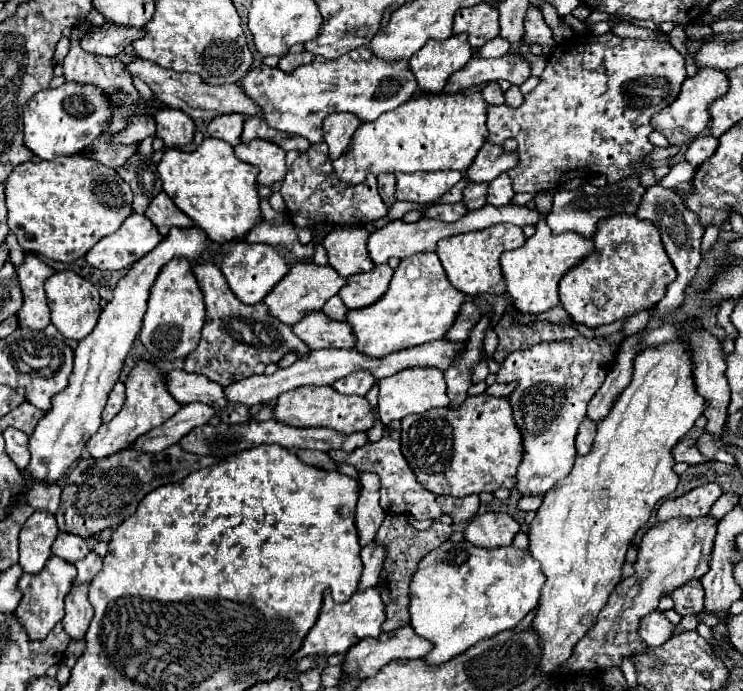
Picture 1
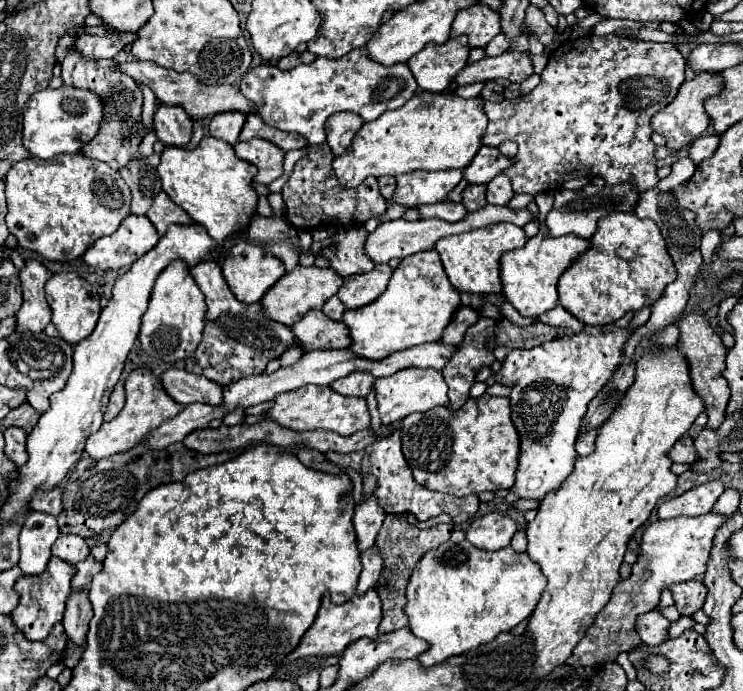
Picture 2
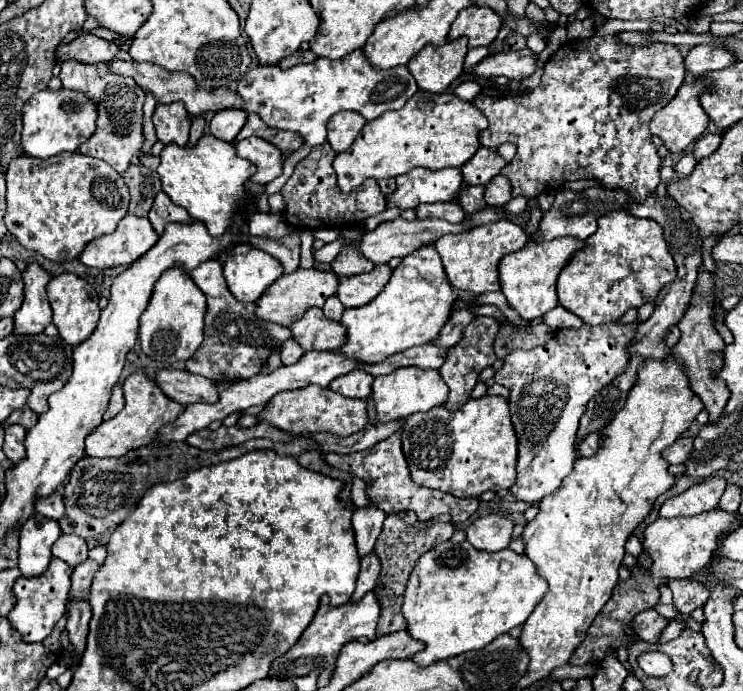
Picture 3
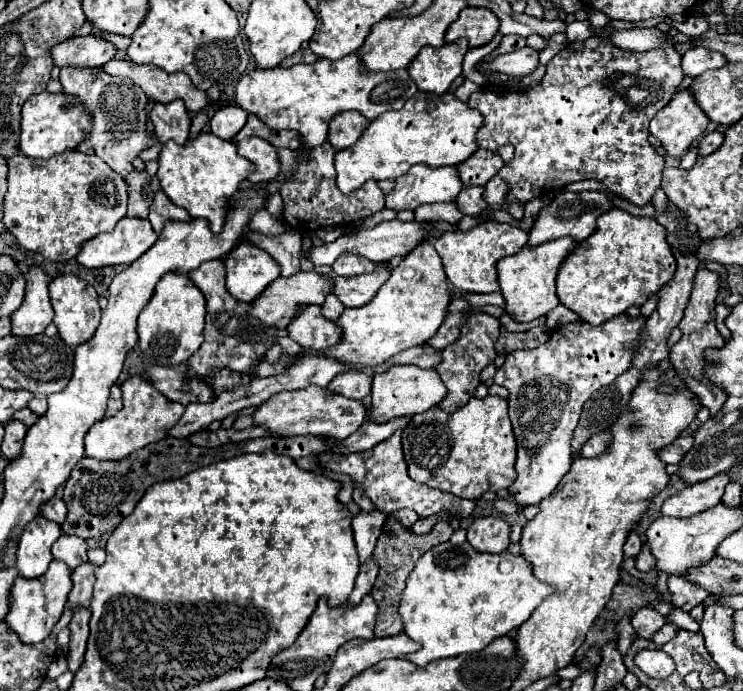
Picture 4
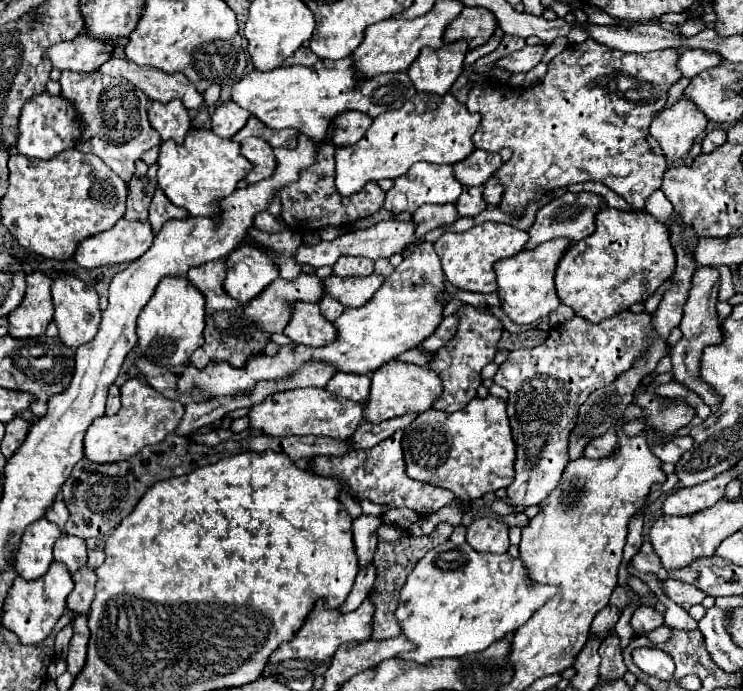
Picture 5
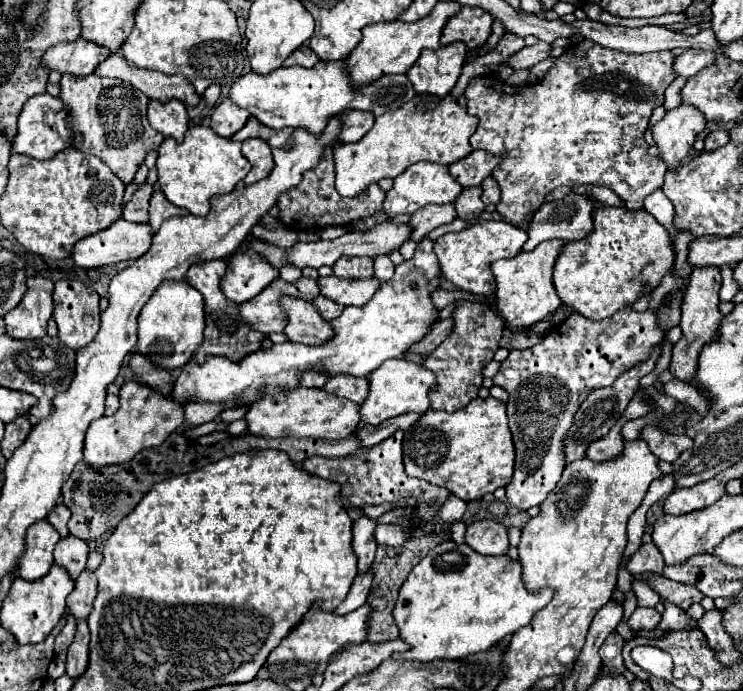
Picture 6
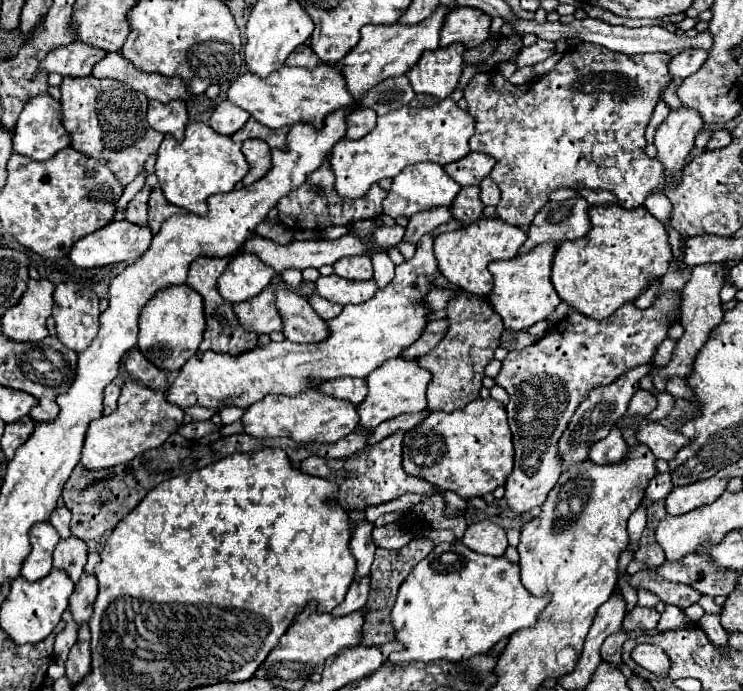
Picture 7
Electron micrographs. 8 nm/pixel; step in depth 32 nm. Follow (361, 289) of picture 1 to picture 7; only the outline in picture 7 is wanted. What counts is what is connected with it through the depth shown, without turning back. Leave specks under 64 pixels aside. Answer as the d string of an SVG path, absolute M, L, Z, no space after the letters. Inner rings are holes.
M332 274L332 276L326 276L326 278L320 276L316 280L316 290L326 300L332 300L332 302L346 306L346 304L362 304L362 302L370 300L376 294L378 286L376 286L374 280L354 282L354 280L338 278L336 274Z

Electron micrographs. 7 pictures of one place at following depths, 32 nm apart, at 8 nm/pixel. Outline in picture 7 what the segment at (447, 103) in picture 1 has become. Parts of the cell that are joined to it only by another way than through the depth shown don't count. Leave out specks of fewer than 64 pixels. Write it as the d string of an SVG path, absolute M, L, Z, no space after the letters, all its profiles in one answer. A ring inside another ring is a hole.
M416 94L416 98L410 104L404 104L396 112L388 112L384 116L378 116L378 124L372 132L368 132L360 140L340 140L332 148L332 170L334 170L334 188L338 196L342 198L362 198L372 184L376 184L382 178L394 178L398 176L406 166L418 164L418 162L436 162L436 164L450 164L466 154L470 154L468 140L474 134L474 120L472 116L458 108L458 104L452 98L436 100L430 94Z

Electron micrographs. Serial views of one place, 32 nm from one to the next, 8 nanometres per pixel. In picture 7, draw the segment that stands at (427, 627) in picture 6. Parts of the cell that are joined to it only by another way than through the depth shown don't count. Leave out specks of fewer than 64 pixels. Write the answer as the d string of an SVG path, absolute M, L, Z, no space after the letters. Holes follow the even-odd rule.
M460 542L438 544L422 562L414 566L404 584L398 590L396 604L392 608L392 622L396 628L396 640L406 646L402 652L390 656L392 662L434 662L468 660L474 654L484 654L494 648L502 638L508 638L520 628L536 624L538 614L546 608L548 596L530 594L520 582L520 566L512 564L506 556L476 554Z

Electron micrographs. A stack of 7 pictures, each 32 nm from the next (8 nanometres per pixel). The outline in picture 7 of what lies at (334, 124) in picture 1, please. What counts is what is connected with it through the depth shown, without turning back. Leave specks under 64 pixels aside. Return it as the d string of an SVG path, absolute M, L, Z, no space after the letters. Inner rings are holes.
M356 108L346 116L346 140L360 140L376 126L376 112L370 108Z

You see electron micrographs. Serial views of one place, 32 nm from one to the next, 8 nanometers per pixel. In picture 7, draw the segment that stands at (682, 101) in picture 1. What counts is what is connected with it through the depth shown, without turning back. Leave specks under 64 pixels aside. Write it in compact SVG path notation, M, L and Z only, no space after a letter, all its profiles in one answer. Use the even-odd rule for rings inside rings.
M678 108L670 110L666 120L656 128L654 146L658 148L658 160L666 166L666 176L678 178L690 150L694 148L694 138L702 130L704 120L696 110Z

